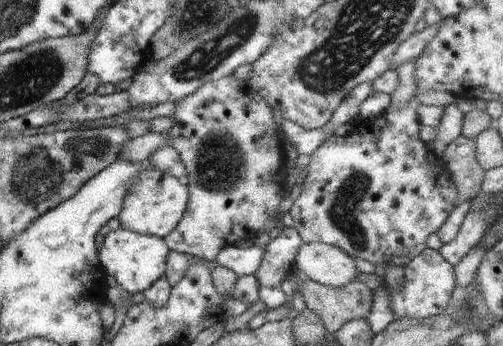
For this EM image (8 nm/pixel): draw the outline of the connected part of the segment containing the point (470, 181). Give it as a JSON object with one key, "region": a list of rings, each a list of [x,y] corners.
{"region":[[[461,134],[452,140],[443,152],[443,162],[451,173],[455,188],[457,188],[457,204],[470,202],[479,195],[485,178],[485,170],[481,168],[476,158],[475,139]]]}

